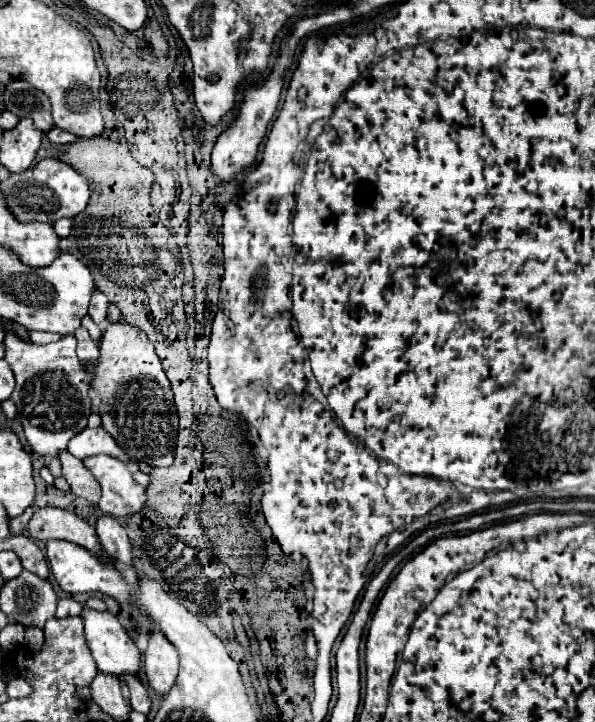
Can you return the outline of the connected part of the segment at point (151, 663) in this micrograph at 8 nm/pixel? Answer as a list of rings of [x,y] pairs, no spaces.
[[[152,631],[144,653],[144,669],[148,683],[158,693],[168,693],[178,675],[178,653],[160,631]]]

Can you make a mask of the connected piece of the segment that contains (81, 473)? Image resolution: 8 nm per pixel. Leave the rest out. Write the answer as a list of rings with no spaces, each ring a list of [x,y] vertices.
[[[66,451],[60,455],[60,461],[62,461],[62,475],[68,481],[70,491],[90,503],[98,503],[100,501],[100,483],[84,467],[84,463]]]

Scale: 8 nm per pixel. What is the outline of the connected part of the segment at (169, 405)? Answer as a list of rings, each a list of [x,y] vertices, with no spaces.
[[[112,323],[106,327],[100,347],[100,359],[96,367],[88,367],[94,373],[92,389],[102,397],[102,403],[112,407],[112,425],[104,425],[106,431],[116,439],[120,447],[124,447],[124,453],[130,455],[130,459],[144,461],[152,467],[168,467],[174,461],[174,449],[178,439],[178,413],[174,405],[174,395],[170,381],[162,369],[162,363],[154,351],[152,341],[134,325],[130,323]]]

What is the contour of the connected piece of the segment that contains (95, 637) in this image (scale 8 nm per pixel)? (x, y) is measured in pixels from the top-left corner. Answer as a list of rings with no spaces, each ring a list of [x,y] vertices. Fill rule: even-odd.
[[[84,609],[82,611],[84,617],[84,631],[86,631],[86,643],[96,659],[98,671],[104,675],[136,675],[136,679],[140,679],[140,651],[134,645],[132,637],[128,635],[128,631],[120,625],[120,621],[116,619],[116,615],[112,615],[110,611],[92,611],[92,609]]]

